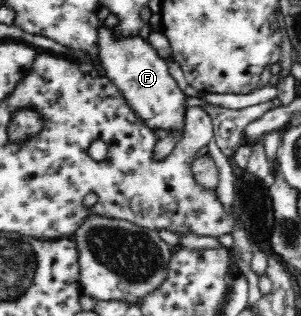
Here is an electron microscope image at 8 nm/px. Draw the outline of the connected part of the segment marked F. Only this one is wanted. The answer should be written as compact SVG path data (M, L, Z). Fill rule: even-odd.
M98 18L95 27L95 51L100 66L104 69L104 75L120 88L133 110L143 119L149 119L149 123L157 128L166 128L169 131L183 128L186 111L184 93L169 74L165 59L159 56L148 39L145 40L139 34L122 34L116 27L105 26L104 21L99 21Z

